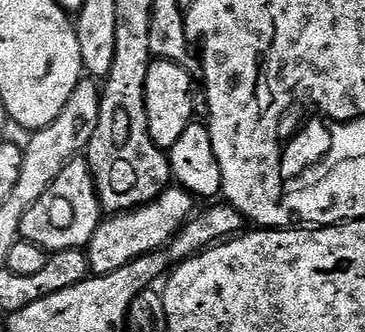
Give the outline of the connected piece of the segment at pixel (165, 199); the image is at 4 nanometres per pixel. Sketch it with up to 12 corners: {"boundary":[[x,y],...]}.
{"boundary":[[169,188],[105,217],[86,247],[96,276],[165,249],[193,217]]}

